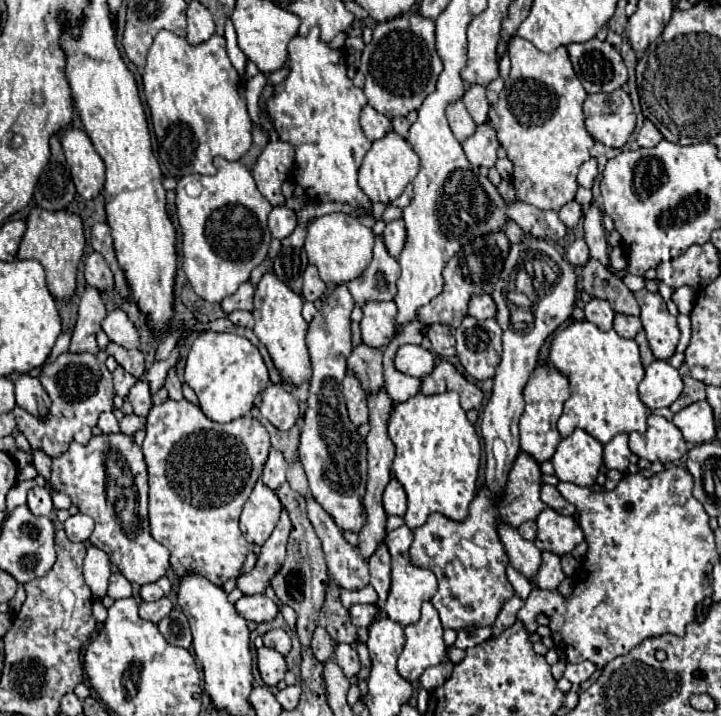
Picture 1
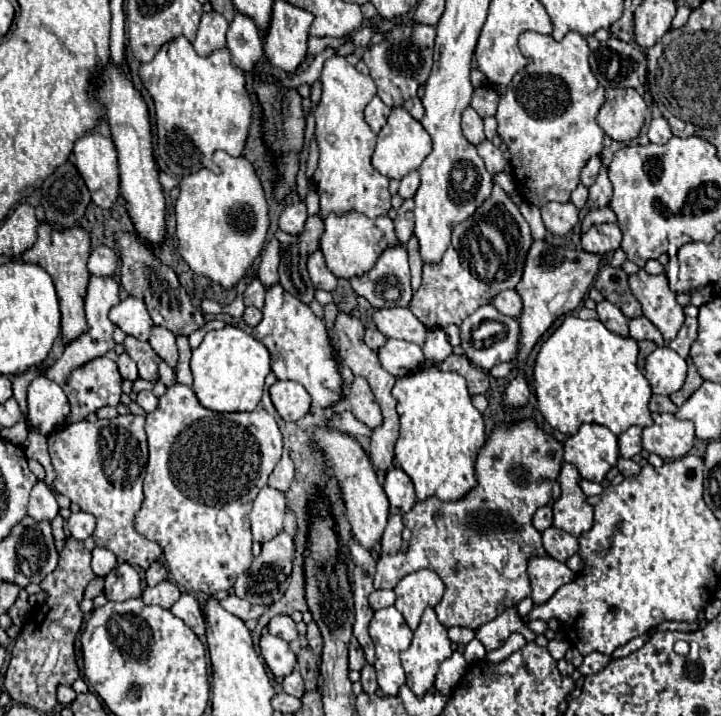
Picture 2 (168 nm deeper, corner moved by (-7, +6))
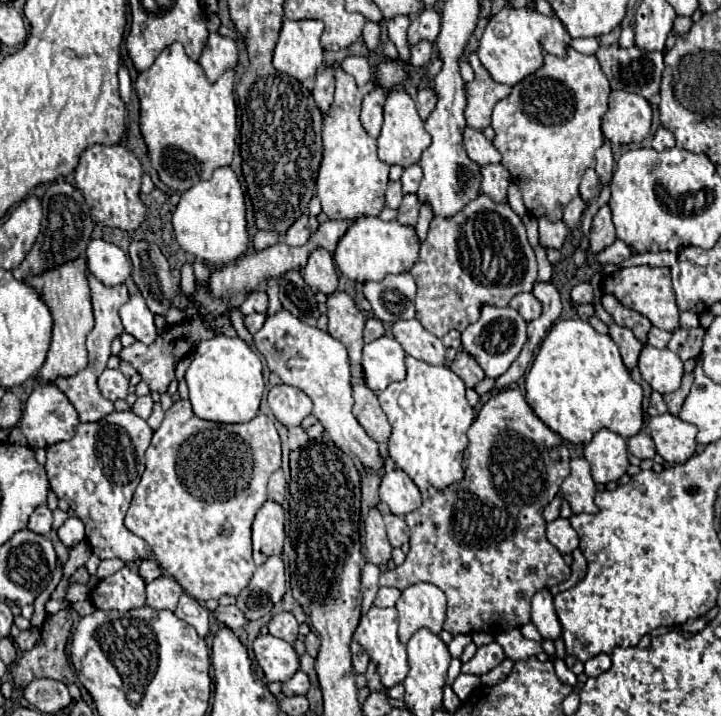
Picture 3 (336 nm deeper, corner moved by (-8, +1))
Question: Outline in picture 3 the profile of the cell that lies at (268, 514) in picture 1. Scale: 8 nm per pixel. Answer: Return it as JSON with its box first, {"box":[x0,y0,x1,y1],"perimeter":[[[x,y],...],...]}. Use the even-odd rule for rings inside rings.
{"box":[253,501,285,555],"perimeter":[[[265,501],[253,521],[253,549],[263,555],[281,555],[285,541],[283,521],[283,507],[275,501]]]}

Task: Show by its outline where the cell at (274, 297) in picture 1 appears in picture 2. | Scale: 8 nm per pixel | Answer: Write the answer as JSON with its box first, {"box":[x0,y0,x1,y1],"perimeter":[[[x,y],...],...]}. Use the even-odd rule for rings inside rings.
{"box":[254,284,342,408],"perimeter":[[[280,284],[266,290],[266,304],[262,308],[262,322],[254,328],[254,338],[258,338],[272,354],[272,372],[278,380],[300,382],[312,398],[314,408],[328,408],[338,402],[342,394],[342,378],[338,364],[332,358],[330,338],[324,326],[308,304],[294,298]]]}

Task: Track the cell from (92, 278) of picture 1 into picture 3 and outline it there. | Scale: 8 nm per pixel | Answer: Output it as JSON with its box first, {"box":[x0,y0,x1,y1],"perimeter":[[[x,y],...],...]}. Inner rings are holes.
{"box":[87,239,131,285],"perimeter":[[[93,239],[87,247],[87,267],[103,285],[119,285],[131,273],[129,257],[113,243]]]}

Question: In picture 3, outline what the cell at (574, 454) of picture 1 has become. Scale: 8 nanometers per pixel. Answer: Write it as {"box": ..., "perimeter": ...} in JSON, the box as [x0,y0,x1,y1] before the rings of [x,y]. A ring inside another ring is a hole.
{"box":[583,429,629,483],"perimeter":[[[609,429],[597,431],[593,441],[585,447],[583,455],[591,465],[595,483],[617,481],[629,467],[627,439]]]}

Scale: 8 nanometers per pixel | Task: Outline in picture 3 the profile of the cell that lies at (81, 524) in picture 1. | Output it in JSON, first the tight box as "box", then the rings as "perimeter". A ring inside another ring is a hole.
{"box":[57,517,85,549],"perimeter":[[[69,517],[59,529],[57,529],[57,535],[59,535],[59,541],[71,549],[73,545],[77,545],[79,541],[85,539],[85,527],[83,523],[77,519],[77,517]]]}

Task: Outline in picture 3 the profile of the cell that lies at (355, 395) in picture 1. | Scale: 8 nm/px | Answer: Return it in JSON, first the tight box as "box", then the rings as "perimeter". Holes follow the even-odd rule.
{"box":[353,381,391,443],"perimeter":[[[353,381],[353,399],[353,415],[357,421],[375,441],[385,443],[391,435],[391,425],[377,401],[377,395],[363,381]]]}

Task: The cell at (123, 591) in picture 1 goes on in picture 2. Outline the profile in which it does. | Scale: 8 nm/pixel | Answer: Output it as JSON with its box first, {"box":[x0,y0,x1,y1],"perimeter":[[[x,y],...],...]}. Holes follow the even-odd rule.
{"box":[104,564,142,602],"perimeter":[[[120,564],[116,566],[108,576],[106,576],[106,586],[104,586],[104,594],[108,600],[112,602],[124,602],[128,598],[140,596],[142,594],[142,586],[140,586],[140,576],[136,572],[136,568],[132,568],[130,564]]]}

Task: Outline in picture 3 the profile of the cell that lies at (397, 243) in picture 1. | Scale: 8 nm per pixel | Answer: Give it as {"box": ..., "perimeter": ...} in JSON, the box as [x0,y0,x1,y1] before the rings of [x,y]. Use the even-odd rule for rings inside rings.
{"box":[397,193,421,225],"perimeter":[[[415,193],[405,195],[403,201],[401,201],[401,207],[399,207],[397,221],[403,223],[403,225],[415,225],[417,217],[419,217],[419,207],[421,207],[421,203],[419,203]]]}

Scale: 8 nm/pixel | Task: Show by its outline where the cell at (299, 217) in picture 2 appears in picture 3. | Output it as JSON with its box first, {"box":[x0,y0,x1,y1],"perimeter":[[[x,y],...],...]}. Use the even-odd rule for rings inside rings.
{"box":[285,215,311,245],"perimeter":[[[301,215],[287,231],[285,235],[285,243],[287,245],[305,245],[311,237],[311,231],[309,231],[309,221],[307,221],[307,215]]]}

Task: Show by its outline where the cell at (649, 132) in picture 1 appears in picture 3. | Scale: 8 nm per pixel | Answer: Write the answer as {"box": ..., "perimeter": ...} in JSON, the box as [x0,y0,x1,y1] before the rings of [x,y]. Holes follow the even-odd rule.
{"box":[651,127,675,151],"perimeter":[[[659,127],[657,133],[655,133],[655,137],[653,137],[653,141],[651,141],[651,147],[657,149],[657,151],[665,151],[665,149],[675,147],[673,133],[669,129],[665,129],[665,127]]]}

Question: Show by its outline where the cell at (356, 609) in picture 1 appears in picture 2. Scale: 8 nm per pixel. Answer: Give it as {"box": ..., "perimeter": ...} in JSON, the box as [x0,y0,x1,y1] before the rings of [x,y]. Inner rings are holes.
{"box":[370,590,396,610],"perimeter":[[[374,590],[372,594],[370,594],[370,606],[372,606],[372,610],[380,610],[380,608],[386,608],[386,606],[392,606],[394,604],[394,600],[396,600],[396,596],[394,596],[394,592],[392,590]]]}

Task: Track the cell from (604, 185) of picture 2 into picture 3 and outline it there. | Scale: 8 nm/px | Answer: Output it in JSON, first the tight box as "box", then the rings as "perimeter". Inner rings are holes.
{"box":[595,141,615,185],"perimeter":[[[605,141],[605,143],[597,149],[595,157],[597,157],[597,167],[595,167],[595,171],[597,171],[599,179],[601,179],[601,183],[607,185],[607,183],[611,181],[611,177],[613,177],[613,165],[615,165],[613,153],[611,153],[611,143]]]}

